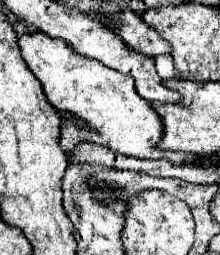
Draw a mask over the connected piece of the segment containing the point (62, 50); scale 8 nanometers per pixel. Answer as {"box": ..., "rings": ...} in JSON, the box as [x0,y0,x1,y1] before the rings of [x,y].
{"box":[19,30,197,164],"rings":[[[39,30],[19,36],[19,48],[29,70],[41,82],[49,104],[57,112],[71,112],[73,116],[83,118],[89,124],[87,128],[75,128],[73,124],[61,126],[59,142],[65,152],[77,146],[77,142],[89,140],[101,146],[109,146],[111,150],[117,150],[125,156],[153,160],[167,158],[173,164],[191,162],[193,158],[197,158],[185,152],[159,150],[157,142],[161,140],[161,120],[157,118],[157,114],[153,114],[153,106],[149,106],[149,102],[135,92],[133,78],[121,72],[117,74],[117,70],[103,66],[99,60],[79,56],[65,40],[49,38]]]}

